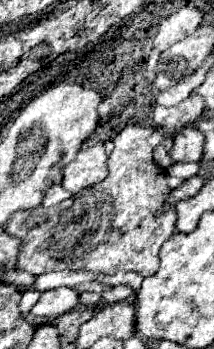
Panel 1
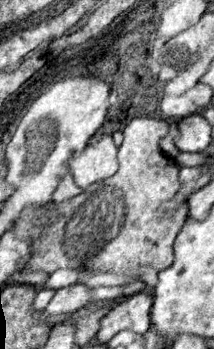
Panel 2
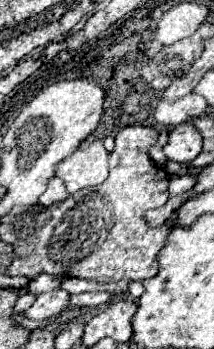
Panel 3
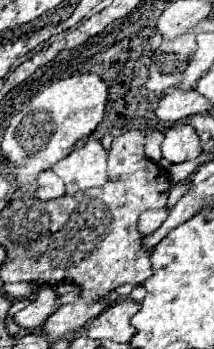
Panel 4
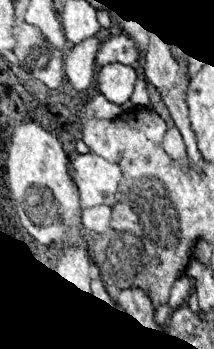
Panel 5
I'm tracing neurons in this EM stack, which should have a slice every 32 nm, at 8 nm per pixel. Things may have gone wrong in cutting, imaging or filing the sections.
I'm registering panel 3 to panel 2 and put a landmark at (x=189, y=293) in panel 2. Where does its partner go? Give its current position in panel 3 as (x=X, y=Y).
(x=173, y=303)

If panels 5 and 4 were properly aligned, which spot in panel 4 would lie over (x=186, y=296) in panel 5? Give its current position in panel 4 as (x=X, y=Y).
(x=17, y=299)

